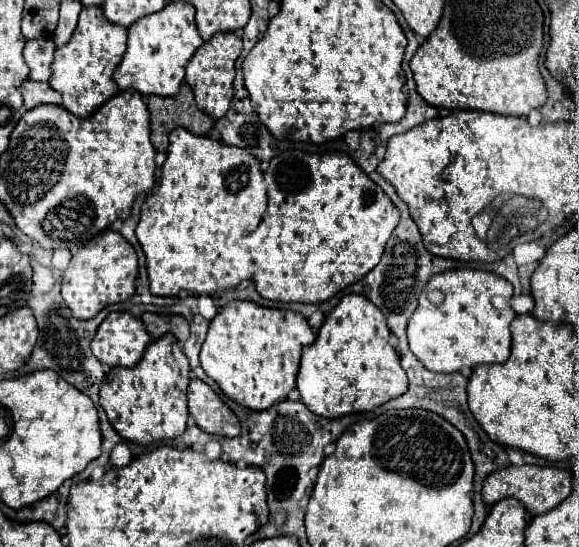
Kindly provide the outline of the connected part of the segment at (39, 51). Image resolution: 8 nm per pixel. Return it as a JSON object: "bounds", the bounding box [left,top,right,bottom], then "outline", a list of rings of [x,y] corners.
{"bounds":[23,38,55,82],"outline":[[[37,38],[37,40],[25,42],[23,56],[31,70],[29,72],[31,80],[41,80],[41,82],[49,80],[49,76],[51,76],[49,64],[53,60],[53,52],[55,52],[55,46],[53,46],[51,38]]]}

